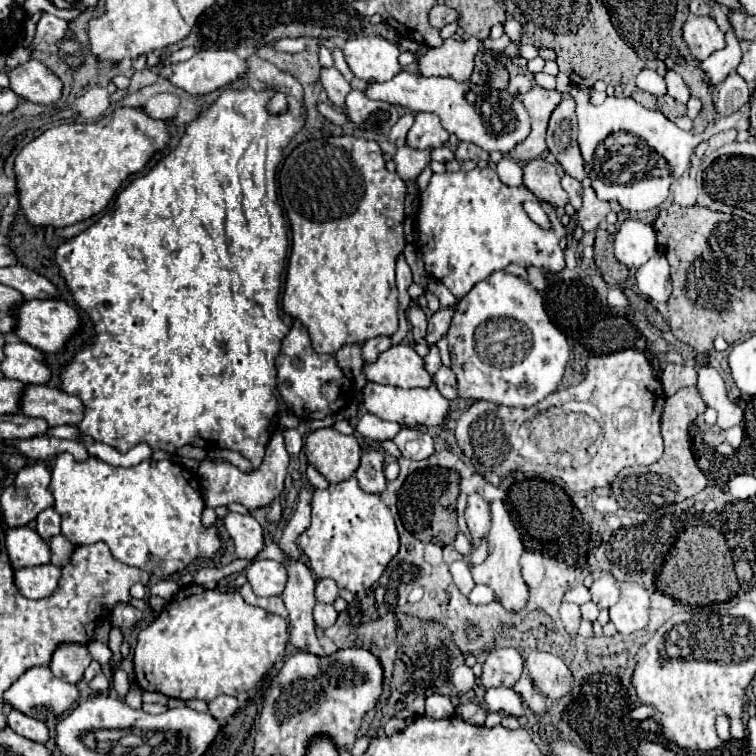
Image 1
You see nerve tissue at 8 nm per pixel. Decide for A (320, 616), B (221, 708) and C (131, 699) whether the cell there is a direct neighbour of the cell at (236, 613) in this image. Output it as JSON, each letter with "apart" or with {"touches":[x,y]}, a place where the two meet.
{"A":"apart","B":{"touches":[222,694]},"C":{"touches":[138,686]}}

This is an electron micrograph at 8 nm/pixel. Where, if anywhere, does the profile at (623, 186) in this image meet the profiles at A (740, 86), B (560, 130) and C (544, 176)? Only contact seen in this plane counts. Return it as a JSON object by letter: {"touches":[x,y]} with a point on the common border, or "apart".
{"A":{"touches":[735,111]},"B":{"touches":[577,134]},"C":"apart"}

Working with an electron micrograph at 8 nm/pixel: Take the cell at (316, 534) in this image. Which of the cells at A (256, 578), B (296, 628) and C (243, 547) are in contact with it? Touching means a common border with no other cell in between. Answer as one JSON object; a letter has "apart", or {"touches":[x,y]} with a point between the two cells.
{"A":"apart","B":{"touches":[309,566]},"C":"apart"}

